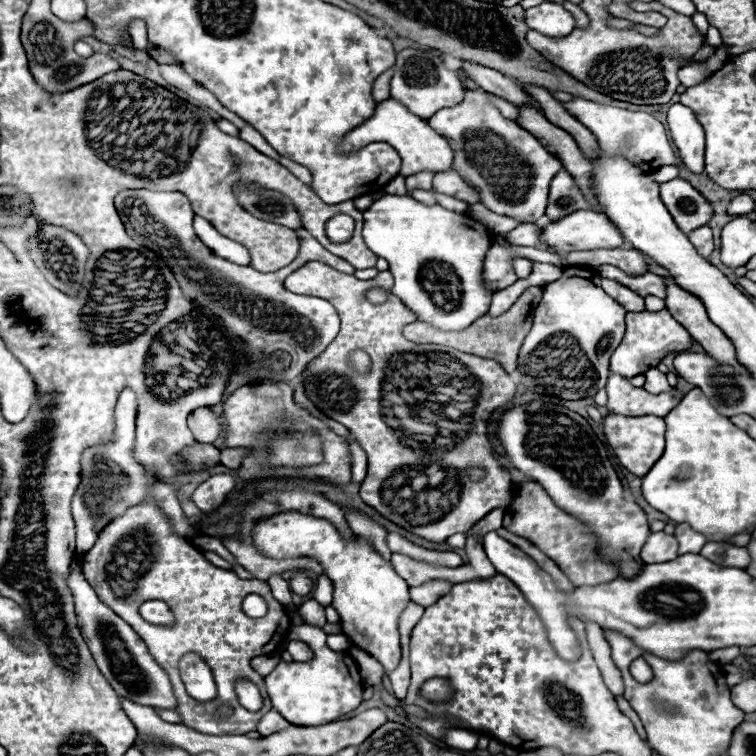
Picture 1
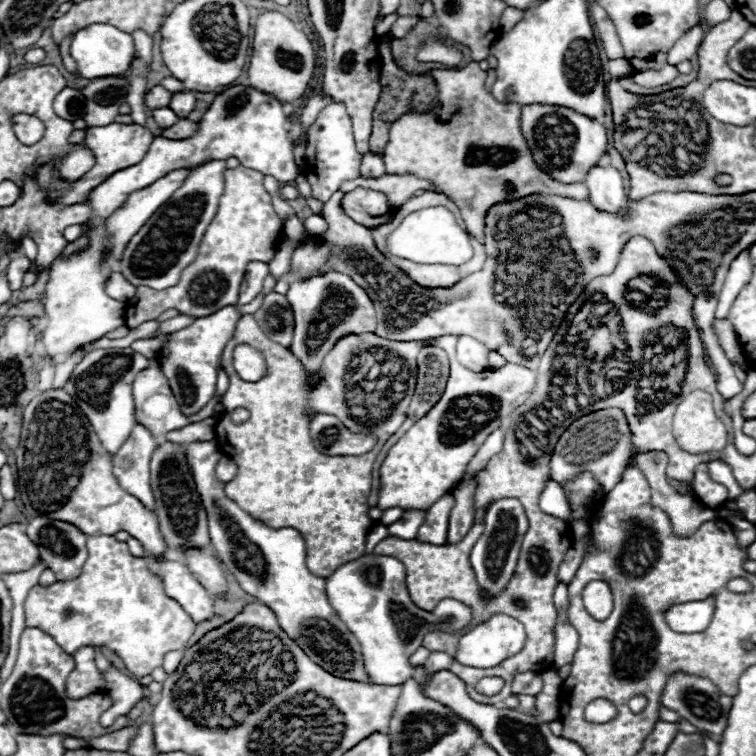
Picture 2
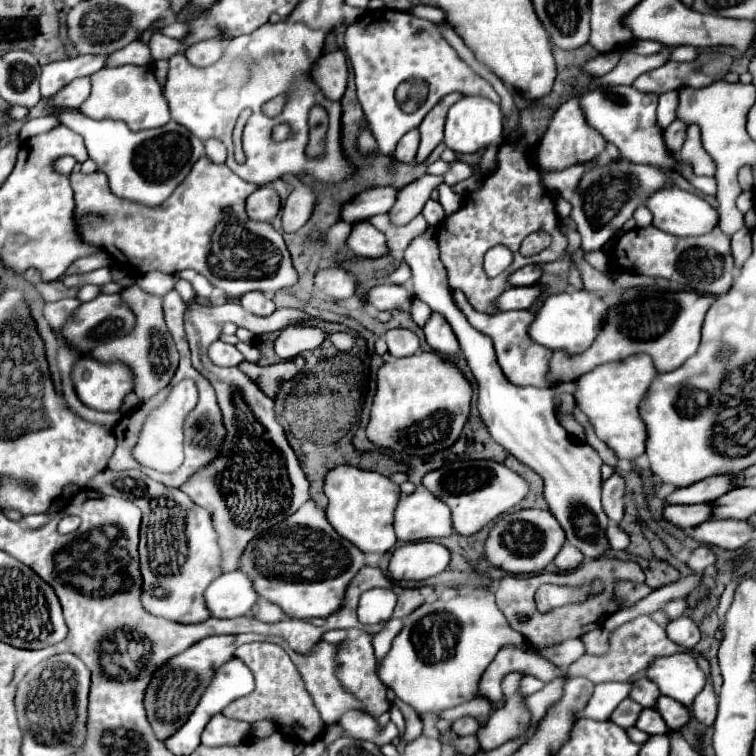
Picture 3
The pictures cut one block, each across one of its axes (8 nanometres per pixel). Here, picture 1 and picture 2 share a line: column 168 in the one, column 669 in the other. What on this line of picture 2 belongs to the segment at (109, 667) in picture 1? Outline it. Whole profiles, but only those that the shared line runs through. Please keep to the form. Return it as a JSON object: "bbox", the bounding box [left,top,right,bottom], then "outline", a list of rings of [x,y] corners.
{"bbox":[662,674,732,736],"outline":[[[676,674],[666,684],[666,690],[662,694],[662,706],[678,712],[682,718],[686,718],[698,730],[706,730],[706,732],[710,732],[714,736],[720,736],[724,732],[724,728],[726,728],[726,720],[728,720],[728,712],[730,712],[730,706],[732,706],[732,698],[724,696],[708,678]]]}

